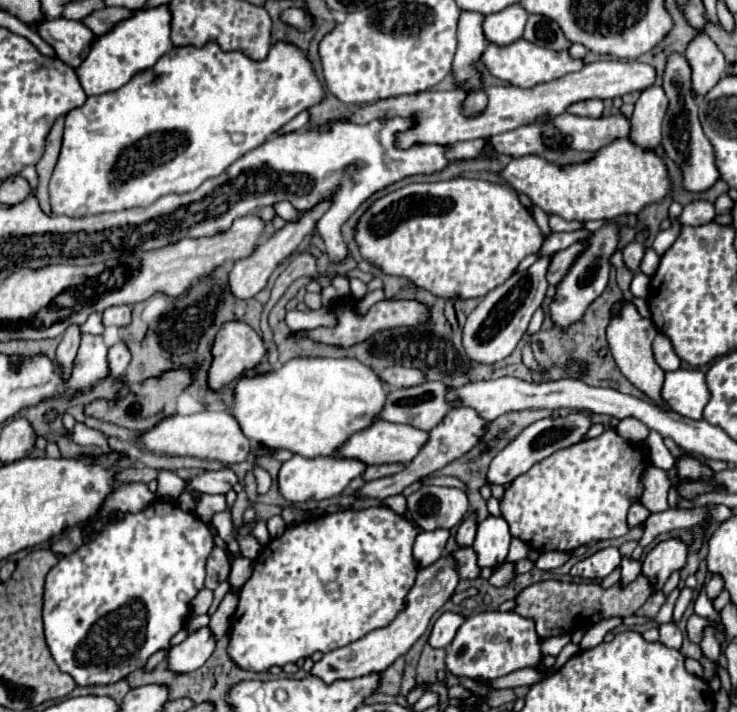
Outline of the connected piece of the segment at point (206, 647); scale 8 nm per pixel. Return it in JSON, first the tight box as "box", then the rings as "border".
{"box":[167,627,215,673],"border":[[[203,627],[191,633],[181,645],[169,649],[167,669],[173,673],[191,673],[211,657],[213,649],[215,649],[215,639],[209,627]]]}

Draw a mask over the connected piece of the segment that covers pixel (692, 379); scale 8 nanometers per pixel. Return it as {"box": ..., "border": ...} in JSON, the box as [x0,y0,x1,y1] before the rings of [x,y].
{"box":[661,367,709,419],"border":[[[679,367],[665,373],[661,399],[669,409],[691,419],[701,419],[709,397],[703,371]]]}

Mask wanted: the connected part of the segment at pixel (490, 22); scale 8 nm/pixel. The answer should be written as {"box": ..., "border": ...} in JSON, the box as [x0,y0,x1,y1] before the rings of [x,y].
{"box":[483,5,529,45],"border":[[[511,5],[495,15],[487,15],[483,21],[483,33],[489,43],[509,45],[523,37],[523,27],[529,13],[521,5]]]}

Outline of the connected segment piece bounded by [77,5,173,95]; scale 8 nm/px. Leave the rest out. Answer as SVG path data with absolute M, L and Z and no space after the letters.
M167 5L153 7L153 9L139 9L127 21L115 25L113 31L105 35L97 35L97 41L91 45L89 57L77 69L81 87L87 95L103 95L107 91L115 91L131 81L133 75L139 71L151 69L159 57L173 49L169 39L171 33L171 13Z

